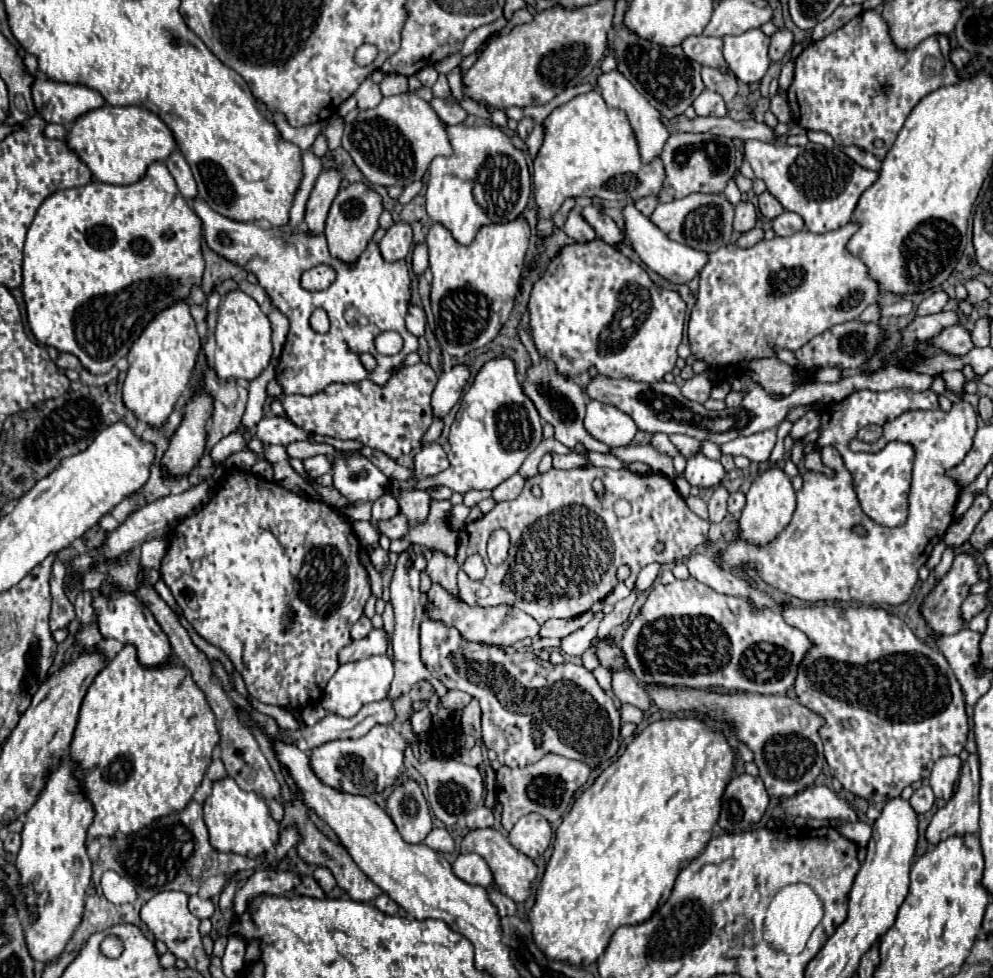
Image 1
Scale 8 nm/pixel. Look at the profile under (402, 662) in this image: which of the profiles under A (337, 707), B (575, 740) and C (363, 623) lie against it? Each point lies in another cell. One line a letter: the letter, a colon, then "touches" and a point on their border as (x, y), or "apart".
A: touches (393, 678)
B: touches (423, 662)
C: apart

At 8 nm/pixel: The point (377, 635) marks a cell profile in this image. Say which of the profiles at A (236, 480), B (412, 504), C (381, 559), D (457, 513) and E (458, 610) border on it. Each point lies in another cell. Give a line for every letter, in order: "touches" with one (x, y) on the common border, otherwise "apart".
A: touches (340, 650)
B: apart
C: apart
D: apart
E: apart

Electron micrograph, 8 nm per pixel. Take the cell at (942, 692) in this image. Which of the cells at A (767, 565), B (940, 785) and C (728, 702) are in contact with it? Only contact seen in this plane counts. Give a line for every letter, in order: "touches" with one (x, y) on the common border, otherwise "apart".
A: touches (864, 605)
B: touches (936, 760)
C: touches (819, 729)

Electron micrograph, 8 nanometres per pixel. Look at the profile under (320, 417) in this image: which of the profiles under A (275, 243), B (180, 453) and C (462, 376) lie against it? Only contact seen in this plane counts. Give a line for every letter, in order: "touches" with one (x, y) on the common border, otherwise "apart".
A: touches (344, 383)
B: apart
C: touches (431, 397)

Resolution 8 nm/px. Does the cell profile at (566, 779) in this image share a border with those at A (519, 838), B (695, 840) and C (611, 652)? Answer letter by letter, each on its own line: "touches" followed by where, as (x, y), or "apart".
A: touches (532, 812)
B: touches (565, 812)
C: apart

